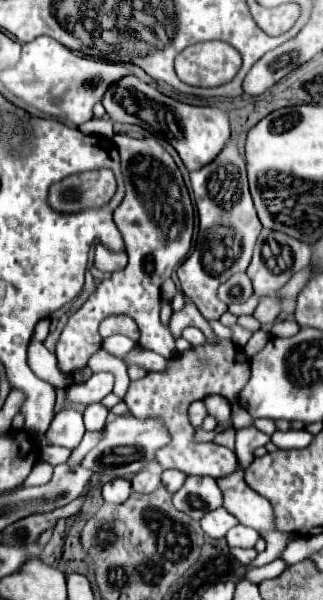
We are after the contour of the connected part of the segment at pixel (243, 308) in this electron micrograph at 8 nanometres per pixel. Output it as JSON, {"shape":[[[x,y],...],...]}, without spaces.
{"shape":[[[251,295],[247,301],[243,301],[243,303],[237,303],[237,305],[229,305],[229,309],[231,309],[231,313],[235,313],[237,317],[239,315],[251,315],[253,311],[255,311],[255,307],[257,307],[257,303],[259,303],[259,295]]]}

